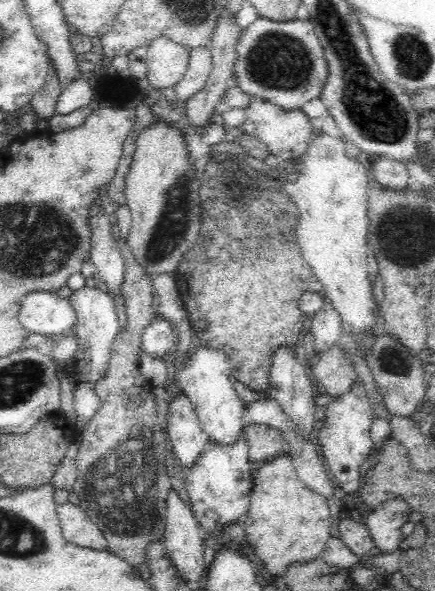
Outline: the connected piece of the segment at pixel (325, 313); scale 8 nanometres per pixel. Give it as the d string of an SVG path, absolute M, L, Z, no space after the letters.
M323 299L324 304L309 320L308 329L313 333L315 353L327 351L327 347L335 346L342 332L343 320L333 310L333 306Z

